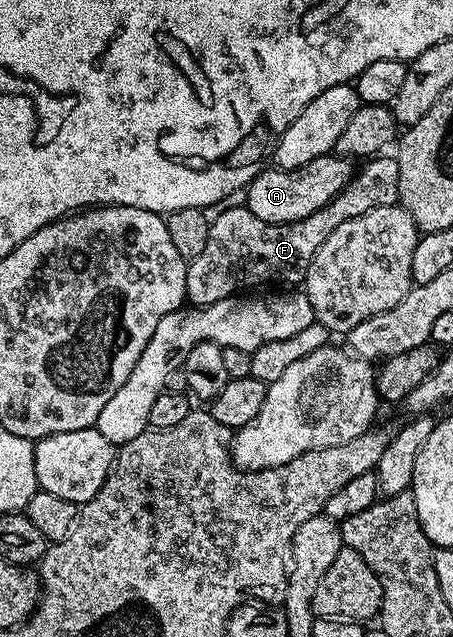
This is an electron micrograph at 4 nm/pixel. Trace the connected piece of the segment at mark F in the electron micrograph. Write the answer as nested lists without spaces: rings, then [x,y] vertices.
[[[379,154],[367,159],[362,169],[355,171],[344,186],[344,190],[334,200],[329,200],[316,214],[303,220],[294,220],[291,224],[269,224],[256,214],[252,214],[245,206],[238,208],[223,207],[217,217],[210,222],[210,233],[204,250],[195,260],[189,261],[186,269],[186,300],[194,306],[205,306],[223,300],[229,296],[241,293],[243,290],[254,290],[257,284],[266,284],[269,280],[279,280],[282,286],[298,286],[305,281],[306,271],[320,246],[324,246],[324,238],[340,226],[340,222],[348,222],[348,218],[356,218],[373,208],[392,206],[399,203],[398,191],[400,190],[400,166],[397,159],[390,154]]]

